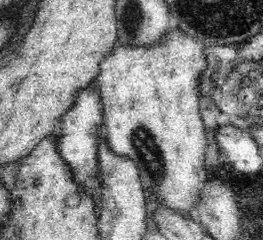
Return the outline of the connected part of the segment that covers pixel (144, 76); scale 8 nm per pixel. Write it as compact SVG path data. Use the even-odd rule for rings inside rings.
M178 25L177 27L168 27L161 37L153 42L143 43L143 45L141 42L118 41L115 43L114 46L109 48L109 51L105 52L104 60L101 62L101 73L99 73L94 84L97 87L100 102L103 106L102 121L106 127L107 139L109 144L111 144L111 148L121 152L121 154L129 154L131 158L137 161L137 166L141 168L141 176L143 176L143 189L151 189L151 192L155 193L157 201L165 200L169 205L175 206L175 208L187 210L189 213L193 212L193 217L195 218L199 217L199 215L194 211L193 205L196 193L203 183L202 163L204 161L206 140L208 139L207 131L205 126L203 126L201 103L199 103L201 101L201 77L203 77L207 65L209 65L209 59L207 59L207 53L205 52L205 43L190 37Z

